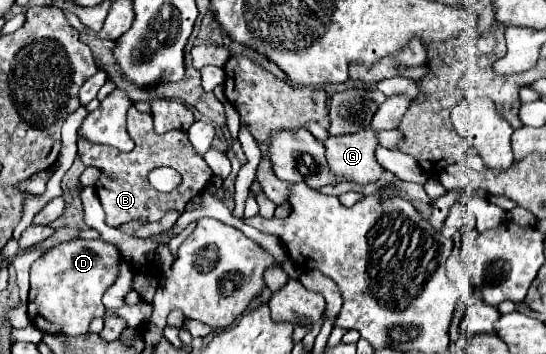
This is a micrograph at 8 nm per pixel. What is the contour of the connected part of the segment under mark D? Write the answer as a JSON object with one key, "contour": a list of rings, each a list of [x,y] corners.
{"contour":[[[72,239],[48,249],[30,269],[28,317],[44,333],[84,335],[96,317],[104,317],[102,295],[114,283],[120,263],[116,245],[104,239],[80,241]]]}

